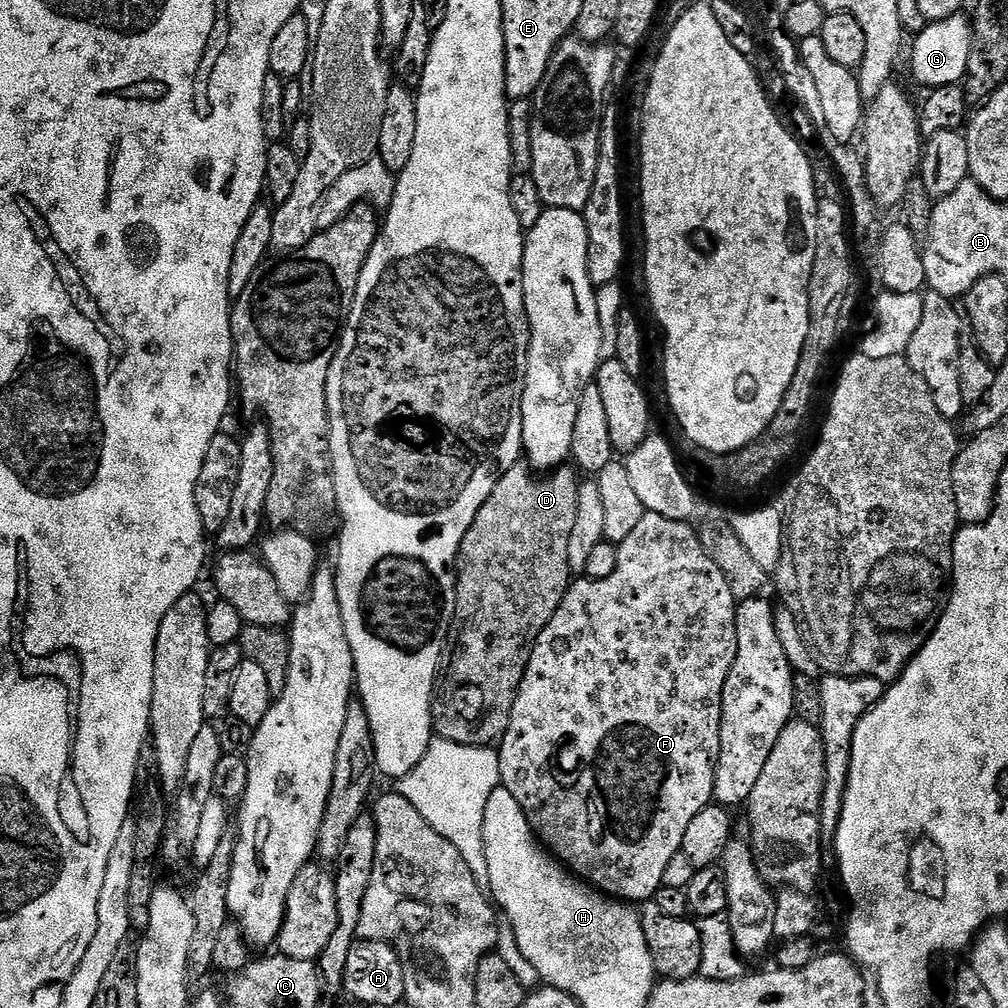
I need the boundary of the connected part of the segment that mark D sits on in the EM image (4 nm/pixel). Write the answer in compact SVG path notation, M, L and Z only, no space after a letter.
M517 466L511 468L509 472L503 473L500 481L494 486L490 498L486 498L482 510L478 510L470 530L466 530L466 538L462 538L460 556L456 560L456 613L452 619L450 651L445 655L440 665L436 677L436 690L432 698L432 727L439 739L482 748L495 745L503 740L506 730L510 726L510 714L514 710L514 698L516 697L516 691L520 688L522 678L526 674L532 645L542 634L542 630L548 625L550 618L554 618L562 598L568 593L568 585L574 579L570 564L567 561L567 555L569 553L570 534L573 533L574 522L578 518L578 490L582 480L580 476L579 478L576 477L578 472L575 467L568 467L561 466L551 474L537 474L531 467Z

